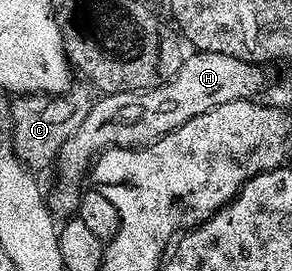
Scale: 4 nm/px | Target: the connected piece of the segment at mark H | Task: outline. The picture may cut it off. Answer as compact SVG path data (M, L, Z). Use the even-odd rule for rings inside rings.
M191 52L186 55L173 80L161 84L152 90L130 90L129 92L117 92L116 94L105 94L96 97L91 104L89 116L85 116L85 121L81 123L81 128L65 140L57 159L59 166L59 187L55 191L50 191L49 205L56 215L71 216L76 213L79 205L81 185L79 181L88 177L93 159L102 154L105 150L110 150L113 146L147 146L150 142L156 142L161 136L181 128L193 116L201 116L221 104L229 104L233 100L242 98L254 99L263 90L263 70L262 65L254 62L246 62L237 56L225 56L221 52Z

